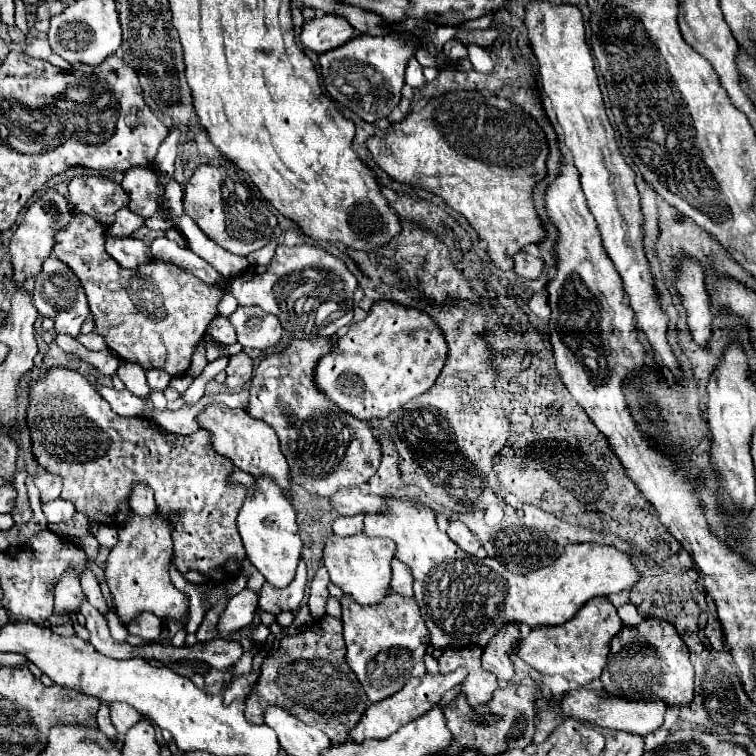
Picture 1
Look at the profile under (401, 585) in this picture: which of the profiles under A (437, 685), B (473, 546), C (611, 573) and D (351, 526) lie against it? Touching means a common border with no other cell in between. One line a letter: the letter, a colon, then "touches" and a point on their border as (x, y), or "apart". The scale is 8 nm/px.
A: apart
B: apart
C: touches (410, 574)
D: apart

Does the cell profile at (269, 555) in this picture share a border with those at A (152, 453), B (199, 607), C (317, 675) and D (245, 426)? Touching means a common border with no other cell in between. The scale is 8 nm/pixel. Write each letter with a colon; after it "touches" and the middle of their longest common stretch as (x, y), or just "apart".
A: touches (237, 526)
B: apart
C: apart
D: touches (276, 484)

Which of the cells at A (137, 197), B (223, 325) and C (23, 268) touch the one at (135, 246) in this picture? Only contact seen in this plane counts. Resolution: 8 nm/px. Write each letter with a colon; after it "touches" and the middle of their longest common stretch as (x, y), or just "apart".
A: apart
B: apart
C: apart

